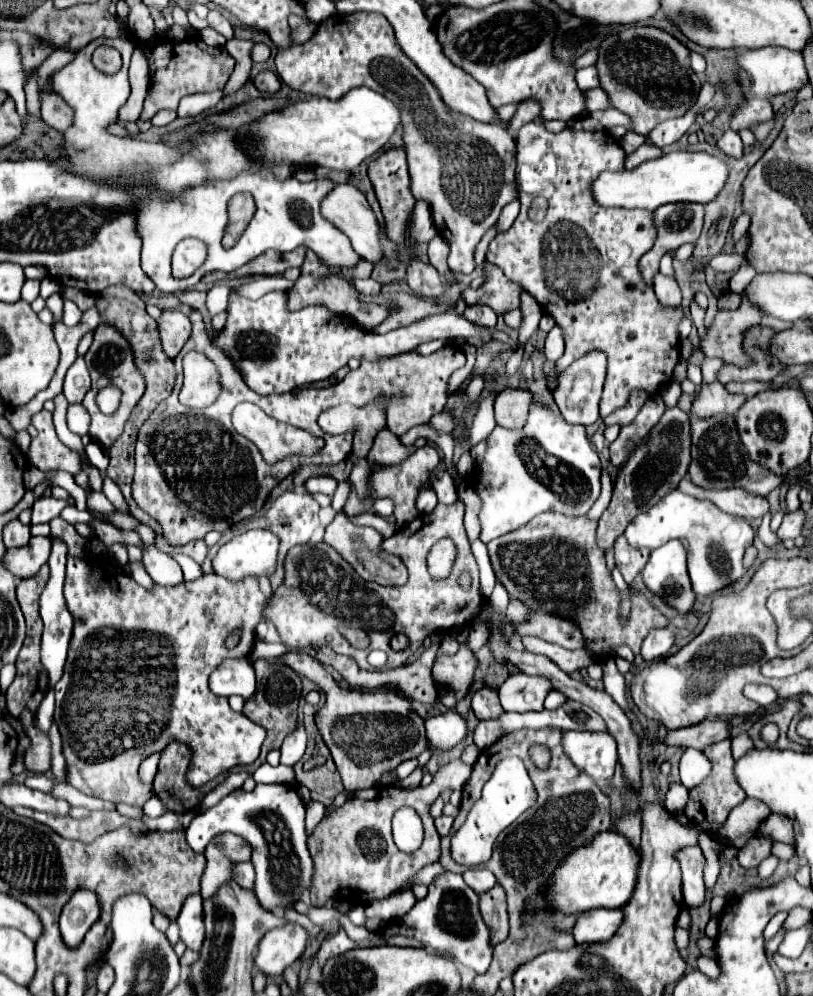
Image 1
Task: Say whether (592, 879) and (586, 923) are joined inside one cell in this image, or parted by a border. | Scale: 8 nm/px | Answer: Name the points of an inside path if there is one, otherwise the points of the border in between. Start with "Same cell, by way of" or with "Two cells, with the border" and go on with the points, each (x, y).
Two cells, with the border (578, 915), (581, 915), (583, 912), (594, 911), (594, 909), (599, 908), (622, 909)

